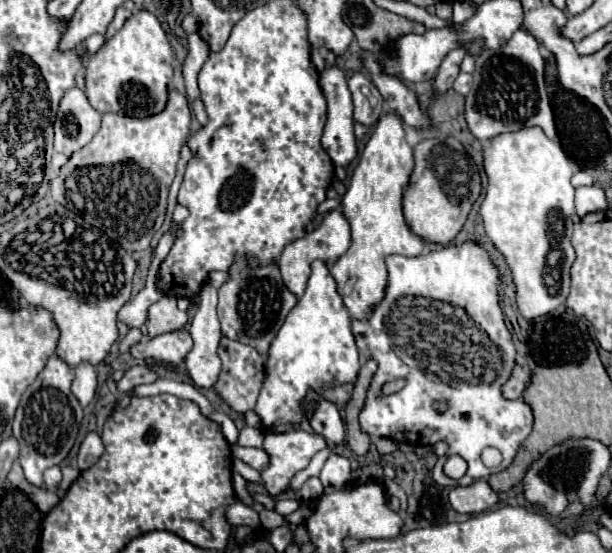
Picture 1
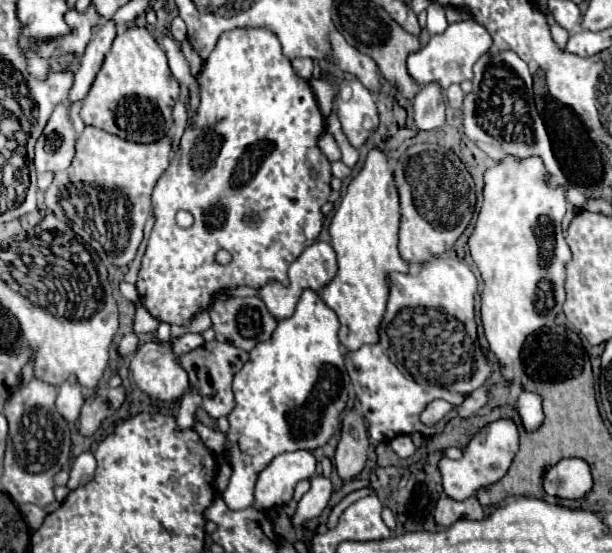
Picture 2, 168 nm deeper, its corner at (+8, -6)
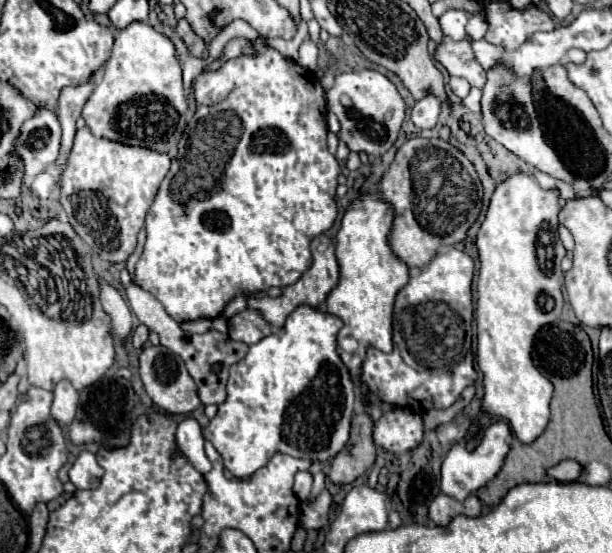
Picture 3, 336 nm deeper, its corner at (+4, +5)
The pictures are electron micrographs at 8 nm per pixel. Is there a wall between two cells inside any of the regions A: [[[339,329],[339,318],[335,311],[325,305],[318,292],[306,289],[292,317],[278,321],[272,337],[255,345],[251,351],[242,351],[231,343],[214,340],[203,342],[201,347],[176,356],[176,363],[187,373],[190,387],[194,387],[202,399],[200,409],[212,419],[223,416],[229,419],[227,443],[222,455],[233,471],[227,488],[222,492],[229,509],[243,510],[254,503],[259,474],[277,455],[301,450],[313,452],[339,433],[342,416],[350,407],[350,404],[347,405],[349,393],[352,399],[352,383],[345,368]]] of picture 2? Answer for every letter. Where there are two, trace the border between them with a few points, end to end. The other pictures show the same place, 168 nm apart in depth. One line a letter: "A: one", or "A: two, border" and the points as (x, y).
A: two, border (248, 352), (247, 359), (231, 379), (231, 394), (234, 399), (234, 405), (228, 415)

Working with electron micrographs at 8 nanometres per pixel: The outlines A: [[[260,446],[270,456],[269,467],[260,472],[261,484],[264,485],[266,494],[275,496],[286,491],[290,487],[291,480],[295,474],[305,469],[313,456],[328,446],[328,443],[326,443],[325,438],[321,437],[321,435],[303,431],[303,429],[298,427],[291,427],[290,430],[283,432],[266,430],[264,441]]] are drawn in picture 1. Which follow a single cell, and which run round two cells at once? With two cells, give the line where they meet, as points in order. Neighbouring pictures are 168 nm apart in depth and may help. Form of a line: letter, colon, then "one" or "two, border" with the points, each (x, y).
A: one

